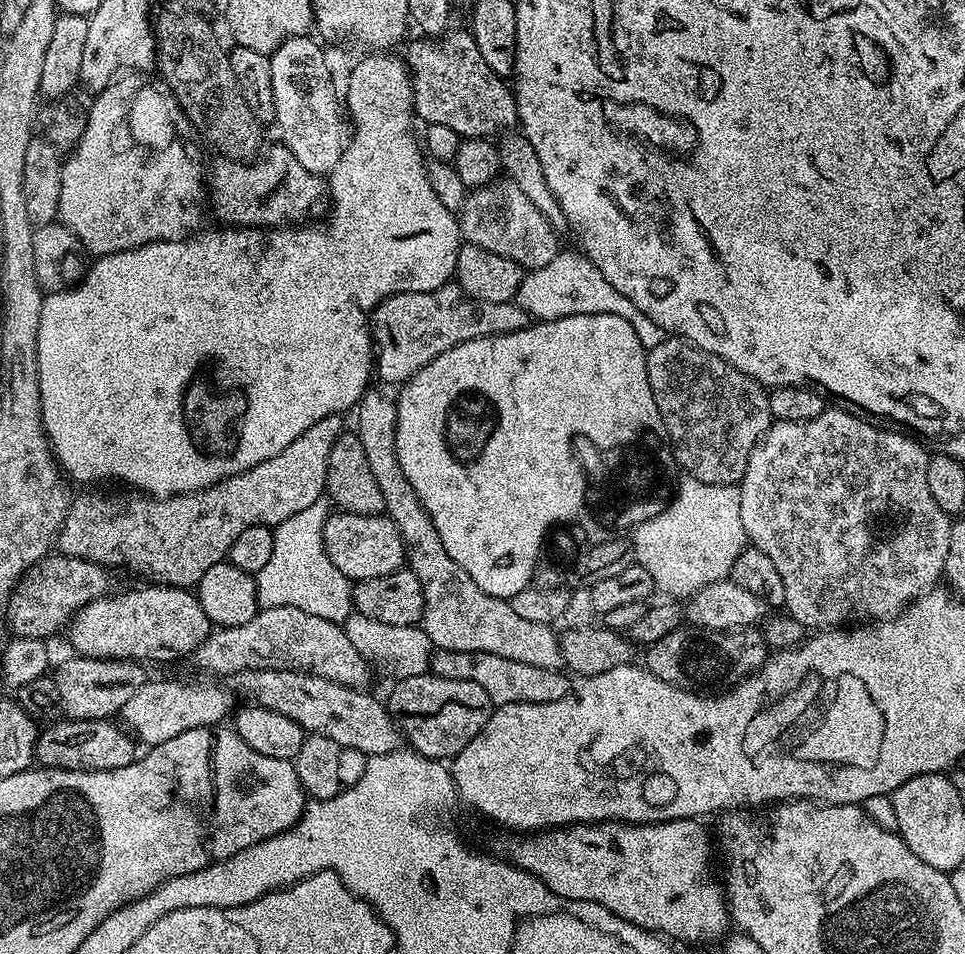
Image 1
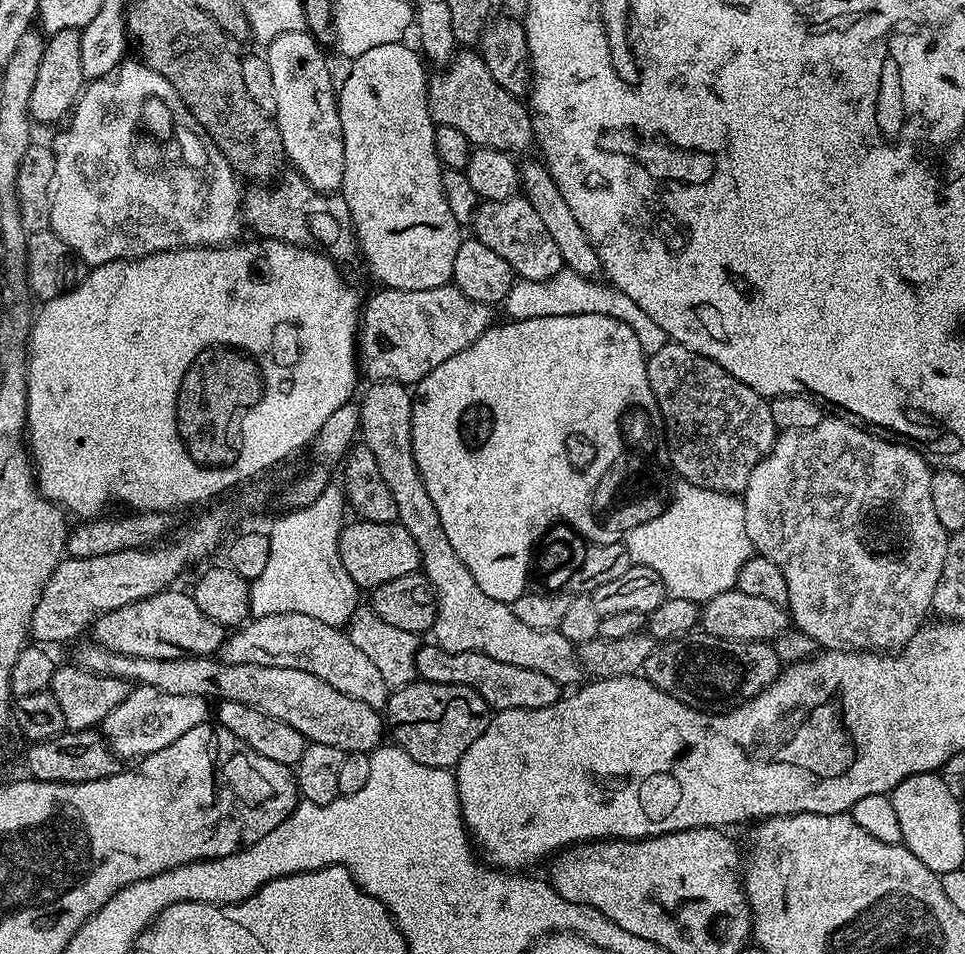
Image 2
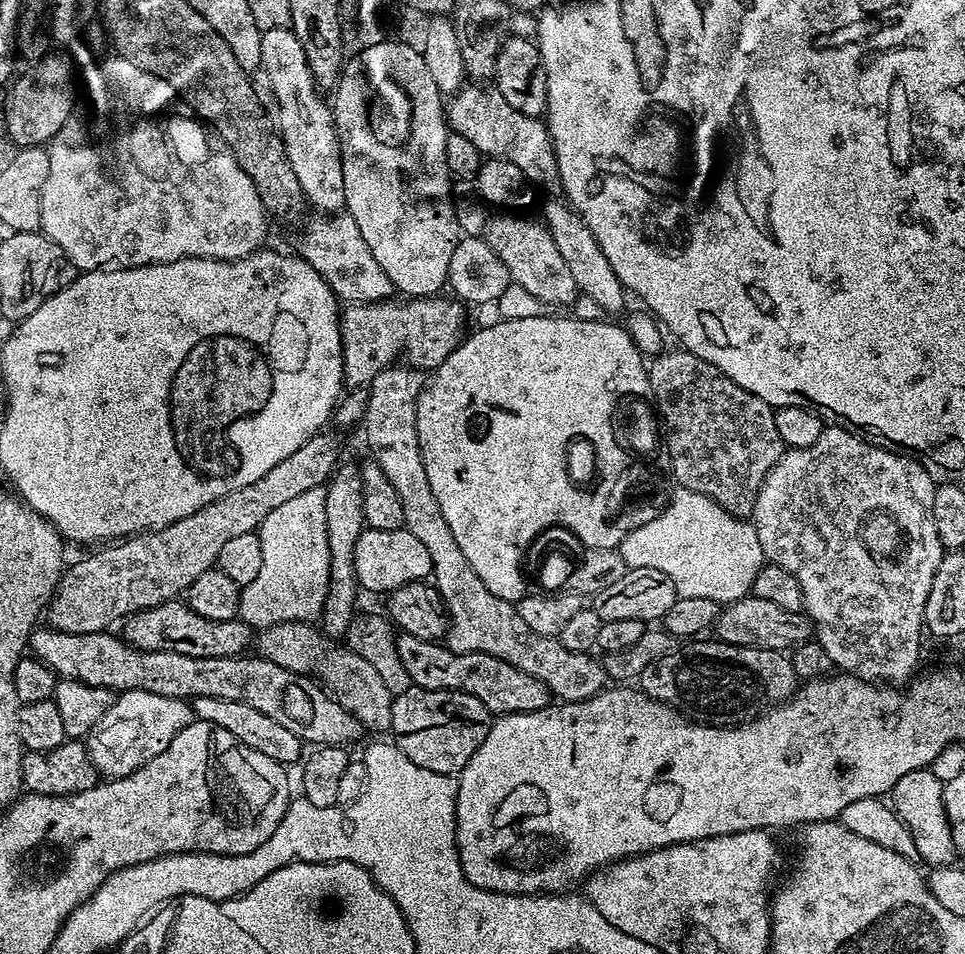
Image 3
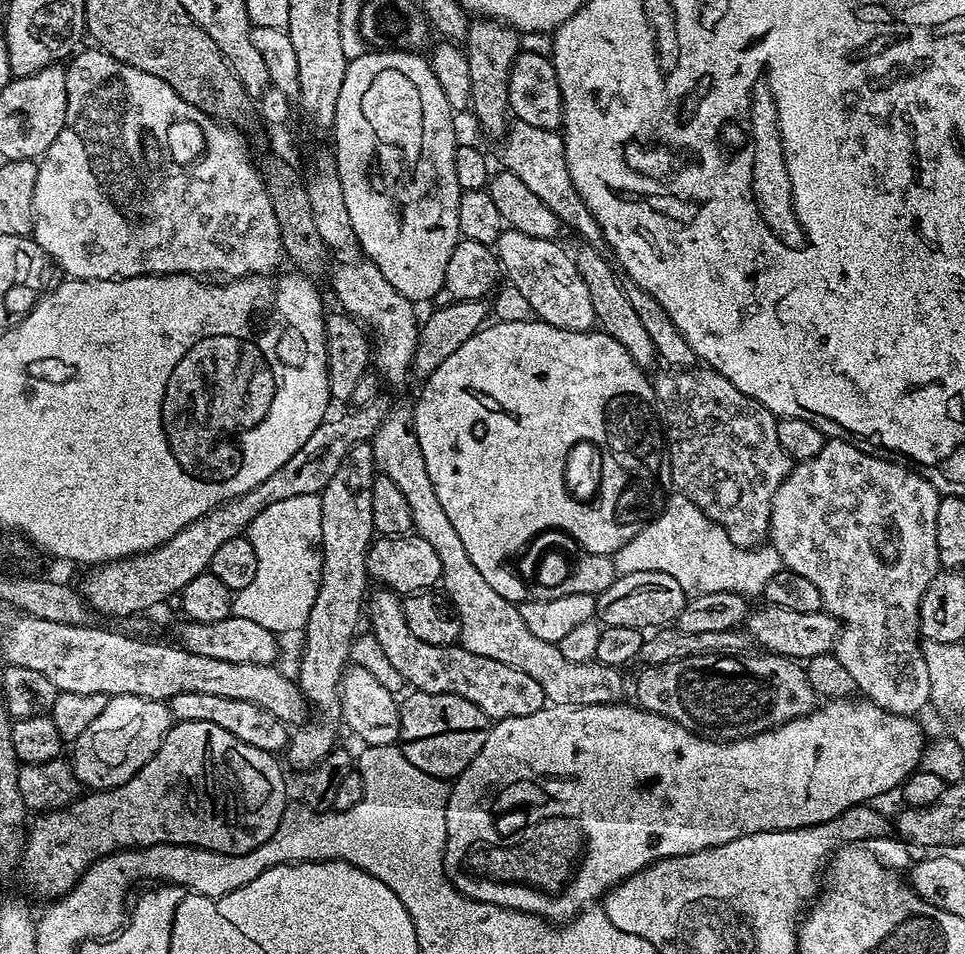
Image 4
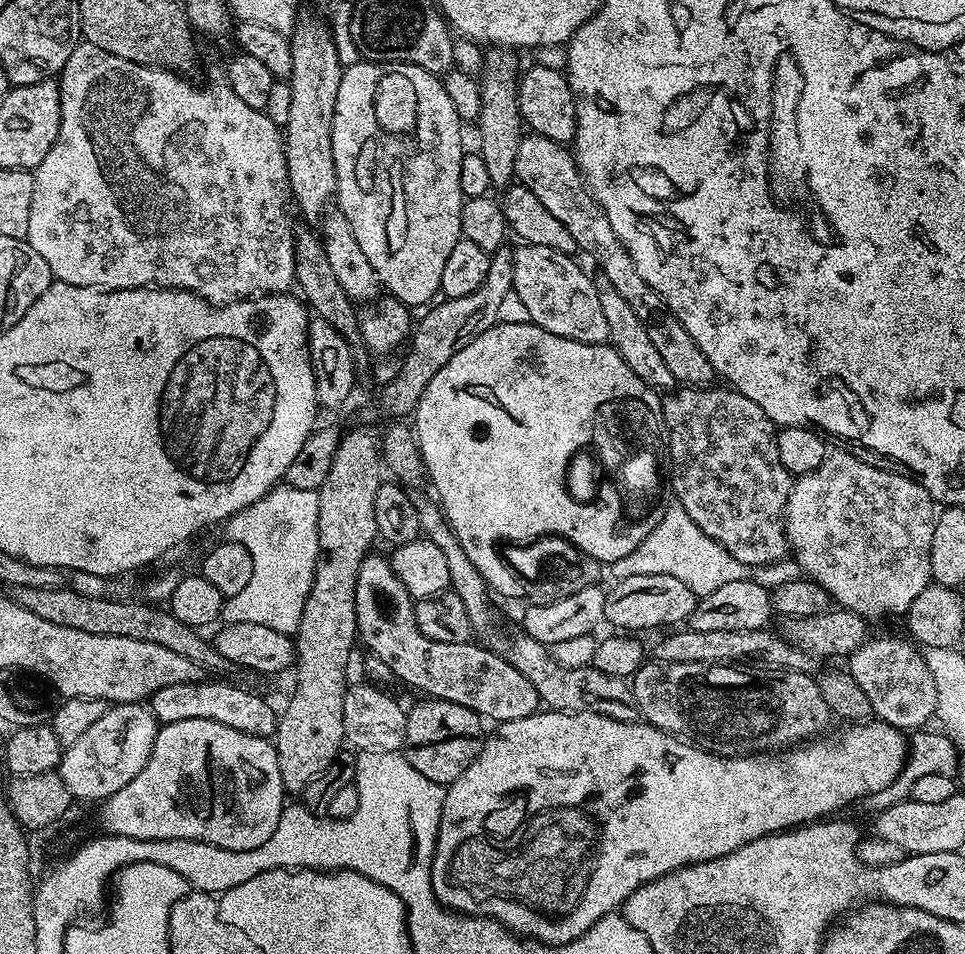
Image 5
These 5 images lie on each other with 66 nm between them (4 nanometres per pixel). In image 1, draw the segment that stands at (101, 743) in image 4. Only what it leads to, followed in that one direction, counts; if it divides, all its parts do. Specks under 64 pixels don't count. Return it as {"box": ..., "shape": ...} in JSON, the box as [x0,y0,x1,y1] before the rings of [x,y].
{"box":[118,679,234,746],"shape":[[[149,679],[131,696],[118,716],[123,727],[141,745],[151,746],[170,742],[170,738],[178,738],[178,734],[186,734],[186,730],[211,728],[227,721],[224,719],[227,716],[229,719],[234,708],[232,700],[233,693],[221,685],[219,688],[216,684],[179,684],[176,680]]]}

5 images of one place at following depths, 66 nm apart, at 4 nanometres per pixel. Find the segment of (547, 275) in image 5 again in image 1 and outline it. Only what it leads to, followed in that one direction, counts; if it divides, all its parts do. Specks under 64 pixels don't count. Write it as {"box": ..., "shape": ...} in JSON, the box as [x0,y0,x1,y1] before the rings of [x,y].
{"box":[458,178,562,270],"shape":[[[500,178],[491,184],[471,189],[462,210],[458,213],[458,219],[461,237],[467,243],[482,246],[482,250],[490,250],[490,254],[502,254],[502,258],[518,262],[518,266],[525,270],[546,266],[546,262],[550,262],[562,248],[561,237],[550,226],[550,222],[546,222],[546,218],[530,202],[530,198],[526,198],[526,194],[522,194],[522,190],[518,190],[518,186],[514,186],[507,178]]]}

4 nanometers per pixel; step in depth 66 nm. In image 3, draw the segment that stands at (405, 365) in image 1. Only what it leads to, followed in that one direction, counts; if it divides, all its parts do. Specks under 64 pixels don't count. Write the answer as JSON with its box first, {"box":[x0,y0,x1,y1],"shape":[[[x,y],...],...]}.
{"box":[339,294,466,390],"shape":[[[448,294],[422,296],[419,298],[389,298],[375,300],[373,304],[348,304],[339,313],[340,345],[344,363],[344,388],[351,390],[372,383],[382,370],[393,367],[400,355],[404,355],[413,369],[428,368],[435,370],[450,353],[460,345],[466,335],[464,329],[464,308],[461,301]]]}

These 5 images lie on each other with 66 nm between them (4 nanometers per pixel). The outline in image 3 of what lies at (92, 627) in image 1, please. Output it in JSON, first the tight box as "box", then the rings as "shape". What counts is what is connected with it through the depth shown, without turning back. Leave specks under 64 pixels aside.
{"box":[123,599,254,658],"shape":[[[179,599],[168,600],[157,608],[135,612],[123,621],[123,628],[123,639],[138,650],[190,654],[190,658],[243,656],[254,644],[254,629],[243,620],[237,618],[218,622],[214,618],[202,618],[202,614],[194,614],[192,607]]]}

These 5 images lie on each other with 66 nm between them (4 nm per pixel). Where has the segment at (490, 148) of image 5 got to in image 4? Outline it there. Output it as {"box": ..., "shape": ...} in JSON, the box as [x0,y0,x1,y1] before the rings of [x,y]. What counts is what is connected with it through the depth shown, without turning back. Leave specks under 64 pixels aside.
{"box":[464,18,522,138],"shape":[[[491,18],[475,19],[468,28],[464,41],[464,51],[470,62],[470,90],[472,102],[471,115],[476,115],[482,131],[496,138],[503,137],[510,128],[510,109],[508,107],[508,83],[510,70],[516,55],[522,51],[521,33],[507,24]]]}

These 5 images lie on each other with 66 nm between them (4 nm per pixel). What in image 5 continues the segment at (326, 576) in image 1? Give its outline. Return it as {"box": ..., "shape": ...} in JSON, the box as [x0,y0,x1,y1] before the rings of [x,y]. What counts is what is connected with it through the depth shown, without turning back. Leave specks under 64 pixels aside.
{"box":[220,486,319,634],"shape":[[[277,486],[258,502],[246,506],[226,521],[227,539],[238,542],[246,546],[246,550],[250,550],[250,558],[254,558],[254,575],[251,576],[250,583],[242,589],[242,594],[225,599],[224,609],[220,615],[220,620],[224,624],[254,622],[258,626],[270,626],[270,630],[289,634],[295,634],[298,630],[302,610],[306,606],[306,598],[314,582],[314,570],[318,558],[319,497],[317,490],[298,490],[287,486]]]}

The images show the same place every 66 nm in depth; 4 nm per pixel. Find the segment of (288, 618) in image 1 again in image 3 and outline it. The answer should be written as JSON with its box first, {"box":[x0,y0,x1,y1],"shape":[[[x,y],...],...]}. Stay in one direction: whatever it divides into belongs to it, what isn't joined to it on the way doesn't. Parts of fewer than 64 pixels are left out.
{"box":[255,622,394,733],"shape":[[[282,622],[270,626],[255,637],[255,651],[270,662],[278,662],[278,666],[286,670],[307,674],[323,682],[335,693],[341,706],[358,717],[365,729],[387,733],[392,727],[394,695],[382,682],[381,675],[354,650],[329,638],[319,627],[312,627],[316,626],[308,622]]]}

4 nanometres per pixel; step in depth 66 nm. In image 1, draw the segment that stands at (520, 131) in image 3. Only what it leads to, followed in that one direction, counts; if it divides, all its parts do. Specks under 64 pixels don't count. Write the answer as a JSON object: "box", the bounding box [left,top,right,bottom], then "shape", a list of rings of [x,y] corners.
{"box":[406,30,517,138],"shape":[[[448,30],[439,38],[419,38],[408,48],[406,63],[412,74],[412,91],[414,93],[414,112],[424,119],[425,125],[437,124],[450,126],[450,130],[458,130],[461,138],[482,136],[495,137],[517,123],[516,97],[513,89],[506,85],[505,77],[490,70],[482,54],[478,51],[478,42],[474,42],[471,31],[453,32]]]}

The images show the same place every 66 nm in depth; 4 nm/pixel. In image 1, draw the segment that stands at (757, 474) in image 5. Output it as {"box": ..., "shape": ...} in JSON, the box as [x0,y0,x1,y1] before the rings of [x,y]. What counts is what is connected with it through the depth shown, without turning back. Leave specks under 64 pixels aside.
{"box":[646,338,774,485],"shape":[[[666,338],[658,346],[647,349],[647,353],[646,374],[650,378],[650,394],[654,394],[660,423],[666,426],[677,465],[687,475],[702,482],[739,485],[746,474],[746,462],[750,454],[774,423],[768,401],[769,389],[754,378],[742,374],[742,370],[730,366],[730,362],[718,358],[718,354],[710,354],[687,340]]]}

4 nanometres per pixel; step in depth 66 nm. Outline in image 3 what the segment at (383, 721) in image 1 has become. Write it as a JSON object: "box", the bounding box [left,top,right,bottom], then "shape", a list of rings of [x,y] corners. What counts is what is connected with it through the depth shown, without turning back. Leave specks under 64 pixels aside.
{"box":[30,626,366,746],"shape":[[[40,626],[32,634],[30,652],[35,659],[41,660],[47,668],[52,669],[57,677],[86,682],[90,686],[110,688],[117,693],[146,690],[150,694],[162,694],[166,698],[186,701],[191,701],[193,696],[201,696],[226,698],[230,702],[246,702],[246,706],[254,706],[254,710],[262,710],[262,714],[267,714],[270,718],[276,719],[281,726],[289,728],[293,734],[298,734],[298,738],[308,746],[352,746],[360,735],[365,735],[366,729],[358,717],[343,708],[339,699],[325,691],[313,677],[286,670],[278,666],[278,662],[270,662],[259,654],[230,658],[190,658],[190,654],[138,650],[119,635],[116,637],[111,636],[112,634],[108,630],[90,634],[66,634],[57,632],[51,626]]]}

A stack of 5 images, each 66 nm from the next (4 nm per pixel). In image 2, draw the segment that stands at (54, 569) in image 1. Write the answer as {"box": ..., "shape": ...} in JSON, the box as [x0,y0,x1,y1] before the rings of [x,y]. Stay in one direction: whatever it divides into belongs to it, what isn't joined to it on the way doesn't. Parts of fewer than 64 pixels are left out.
{"box":[31,508,227,646],"shape":[[[212,508],[194,517],[189,524],[182,525],[172,537],[169,535],[151,546],[98,554],[94,558],[73,556],[61,560],[50,582],[46,582],[38,606],[34,606],[31,639],[44,646],[64,644],[67,640],[79,641],[79,636],[87,633],[102,614],[110,614],[110,610],[118,610],[118,606],[130,606],[130,602],[169,591],[175,585],[172,583],[191,564],[206,559],[219,546],[220,539],[222,544],[227,528],[227,510]]]}

